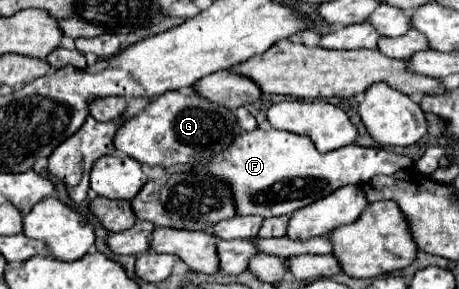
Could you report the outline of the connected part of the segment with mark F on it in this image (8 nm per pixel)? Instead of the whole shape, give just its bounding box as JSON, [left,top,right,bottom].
[207,128,413,218]

